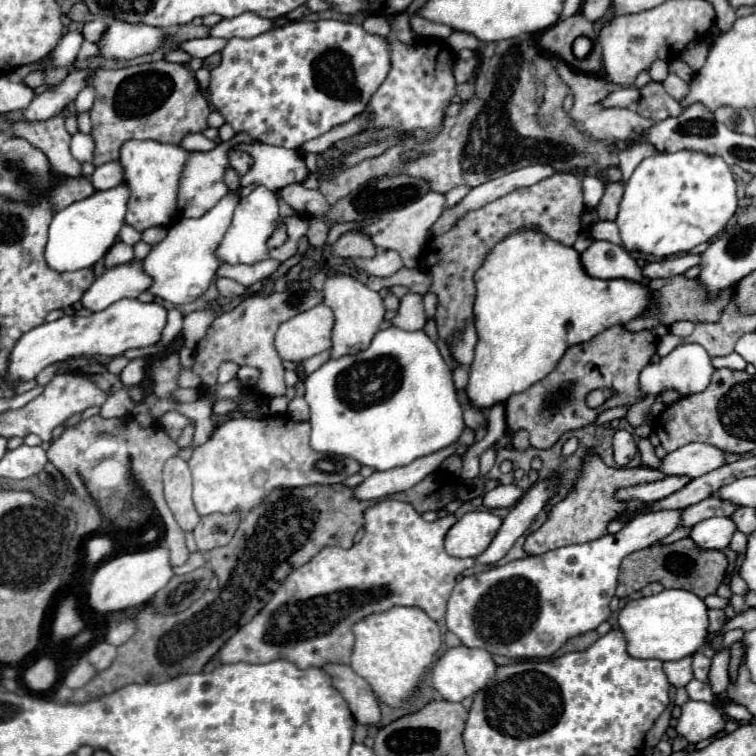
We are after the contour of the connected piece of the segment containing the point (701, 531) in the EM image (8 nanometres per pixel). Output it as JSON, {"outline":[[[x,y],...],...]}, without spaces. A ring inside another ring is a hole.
{"outline":[[[708,518],[704,522],[698,522],[692,528],[690,538],[702,550],[724,550],[730,544],[732,534],[736,530],[738,528],[736,528],[732,518]]]}

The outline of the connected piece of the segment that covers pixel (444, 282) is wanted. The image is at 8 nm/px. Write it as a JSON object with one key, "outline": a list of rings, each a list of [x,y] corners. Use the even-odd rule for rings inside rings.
{"outline":[[[554,174],[550,178],[544,178],[532,186],[524,186],[518,188],[494,202],[490,202],[488,206],[482,206],[480,210],[474,210],[472,214],[466,214],[464,218],[460,218],[460,222],[456,222],[456,226],[448,232],[442,234],[440,238],[432,238],[430,244],[426,244],[424,248],[424,256],[422,256],[422,266],[434,276],[432,282],[432,292],[436,292],[440,304],[438,304],[438,312],[436,312],[436,326],[438,326],[438,334],[442,340],[448,340],[456,330],[460,330],[464,326],[464,322],[472,316],[472,308],[474,308],[474,298],[476,298],[476,282],[474,282],[474,274],[476,270],[484,264],[488,252],[502,242],[506,236],[518,232],[518,230],[532,230],[538,228],[540,232],[544,232],[548,238],[564,244],[564,246],[572,246],[580,234],[580,214],[586,210],[584,206],[584,198],[582,198],[582,178],[578,174]]]}

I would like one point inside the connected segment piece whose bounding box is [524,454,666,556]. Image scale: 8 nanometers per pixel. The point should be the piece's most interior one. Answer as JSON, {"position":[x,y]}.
{"position":[584,515]}

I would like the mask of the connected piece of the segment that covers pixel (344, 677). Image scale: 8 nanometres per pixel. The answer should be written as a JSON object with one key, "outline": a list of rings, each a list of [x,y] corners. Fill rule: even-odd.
{"outline":[[[328,664],[324,672],[332,678],[334,688],[338,688],[348,702],[354,718],[362,726],[378,726],[380,724],[380,706],[378,700],[364,678],[360,678],[350,666],[344,664]]]}

